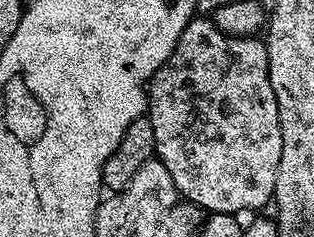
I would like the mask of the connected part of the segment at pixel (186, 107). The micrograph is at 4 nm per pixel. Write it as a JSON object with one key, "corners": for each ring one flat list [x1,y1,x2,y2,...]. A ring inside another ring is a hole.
{"corners":[[196,16,181,31,181,39,177,39,177,47,169,59,162,65,149,82,147,94,147,112,153,123,153,139,155,140,155,157,165,163,165,171,173,175,175,192,184,202,198,207,207,213,233,213,243,215,246,209,263,211,266,205,272,204,277,183,277,167,281,163,281,119,277,115,277,95,273,95,273,83,269,83,269,59,266,44,258,36,230,37,217,28,214,20,206,16]]}

